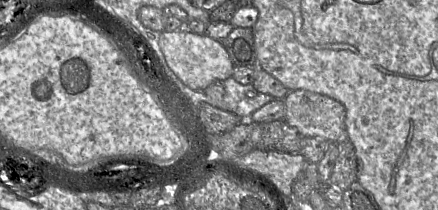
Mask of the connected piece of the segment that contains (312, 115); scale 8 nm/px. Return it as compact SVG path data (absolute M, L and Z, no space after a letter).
M299 89L289 91L283 101L283 120L302 137L327 141L341 141L345 137L346 111L335 99Z

